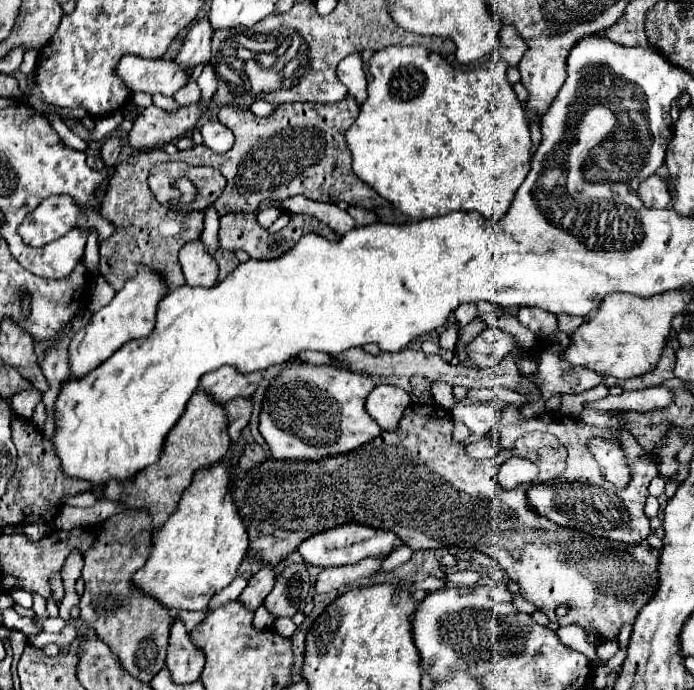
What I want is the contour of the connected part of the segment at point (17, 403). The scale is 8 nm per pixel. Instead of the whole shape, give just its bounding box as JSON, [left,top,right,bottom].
[12,386,42,420]

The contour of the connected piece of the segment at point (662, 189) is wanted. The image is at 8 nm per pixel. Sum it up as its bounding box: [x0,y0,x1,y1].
[638,174,670,208]

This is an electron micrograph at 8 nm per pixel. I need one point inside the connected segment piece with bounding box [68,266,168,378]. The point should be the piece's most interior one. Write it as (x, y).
(132, 313)

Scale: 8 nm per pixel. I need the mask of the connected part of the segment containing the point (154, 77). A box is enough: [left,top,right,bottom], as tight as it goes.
[114,56,190,94]

